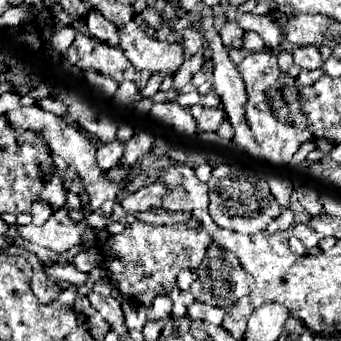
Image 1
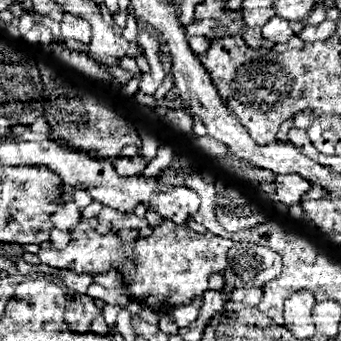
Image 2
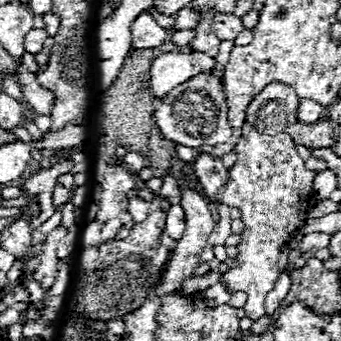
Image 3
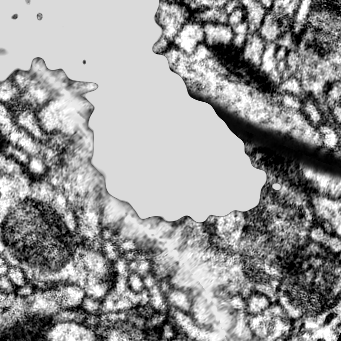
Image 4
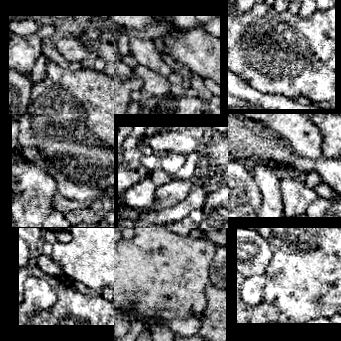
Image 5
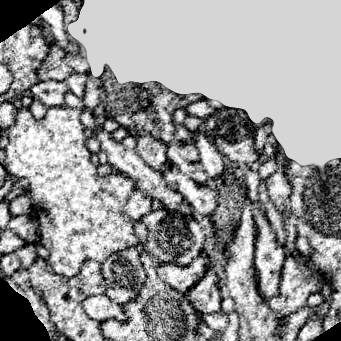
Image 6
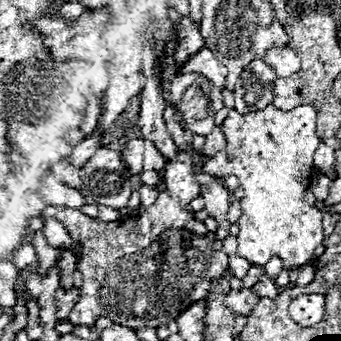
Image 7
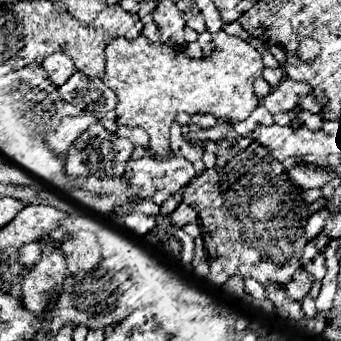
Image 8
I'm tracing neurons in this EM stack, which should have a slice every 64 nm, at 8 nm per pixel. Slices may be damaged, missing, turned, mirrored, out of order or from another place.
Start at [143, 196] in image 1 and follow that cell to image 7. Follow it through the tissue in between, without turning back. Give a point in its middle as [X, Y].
[215, 141]

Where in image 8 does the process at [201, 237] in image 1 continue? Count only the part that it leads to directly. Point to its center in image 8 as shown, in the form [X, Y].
[151, 81]

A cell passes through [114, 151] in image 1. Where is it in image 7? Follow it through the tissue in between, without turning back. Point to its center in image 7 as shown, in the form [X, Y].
[180, 182]

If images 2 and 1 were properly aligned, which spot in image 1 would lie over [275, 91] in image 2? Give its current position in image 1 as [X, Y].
[300, 113]

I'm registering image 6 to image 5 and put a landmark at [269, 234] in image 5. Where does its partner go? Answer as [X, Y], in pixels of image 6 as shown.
[148, 289]

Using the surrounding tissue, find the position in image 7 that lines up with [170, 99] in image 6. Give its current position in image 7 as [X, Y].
[150, 231]

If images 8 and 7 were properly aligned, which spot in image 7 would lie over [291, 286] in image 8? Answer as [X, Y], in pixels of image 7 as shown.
[83, 309]

